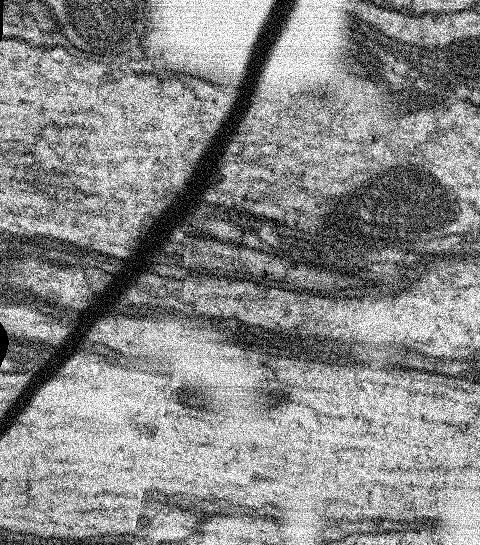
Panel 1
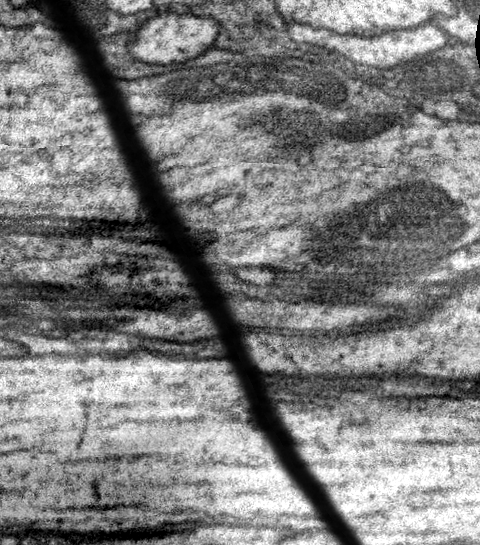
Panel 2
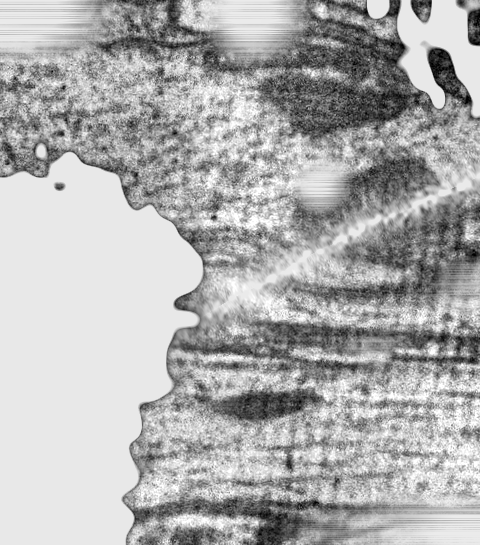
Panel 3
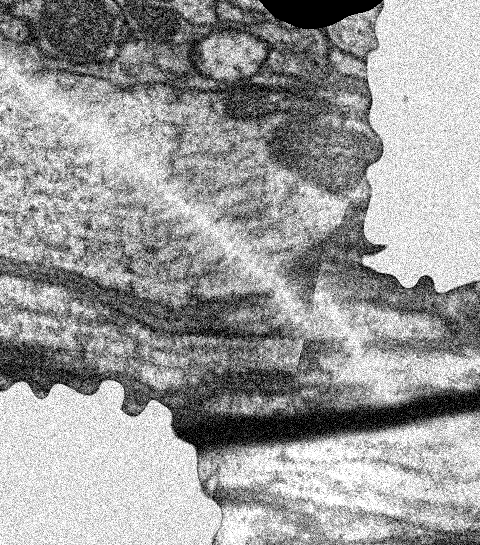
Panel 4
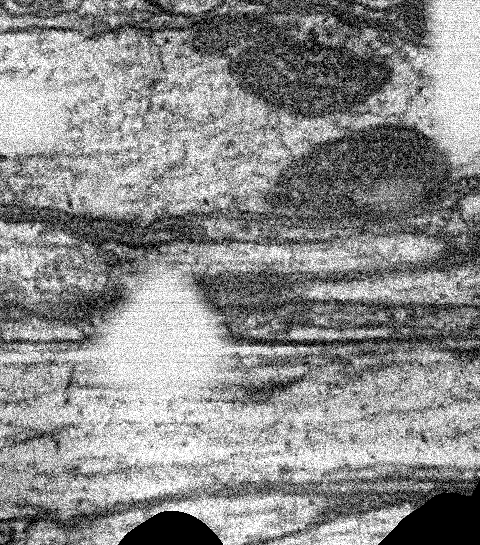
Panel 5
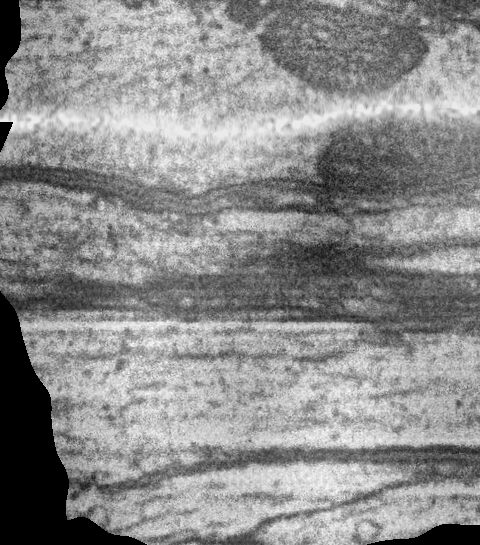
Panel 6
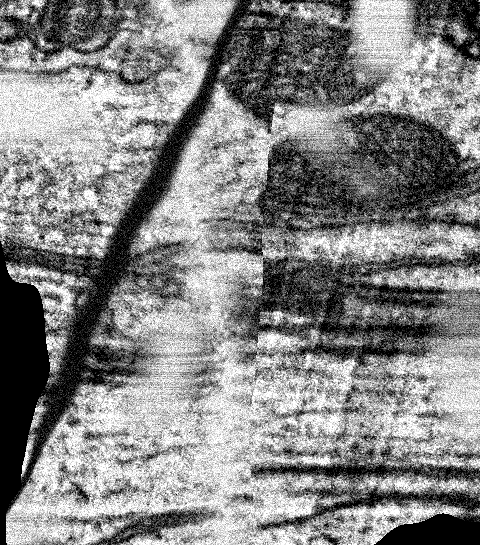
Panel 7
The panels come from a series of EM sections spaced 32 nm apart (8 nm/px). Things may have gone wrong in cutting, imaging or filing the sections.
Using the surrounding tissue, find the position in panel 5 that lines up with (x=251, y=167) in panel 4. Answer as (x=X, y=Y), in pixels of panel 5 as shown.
(x=229, y=98)

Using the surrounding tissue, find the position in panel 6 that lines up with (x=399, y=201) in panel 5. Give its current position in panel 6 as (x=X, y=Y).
(x=455, y=174)

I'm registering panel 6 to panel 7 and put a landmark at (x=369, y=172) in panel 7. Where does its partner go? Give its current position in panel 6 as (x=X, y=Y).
(x=416, y=155)

